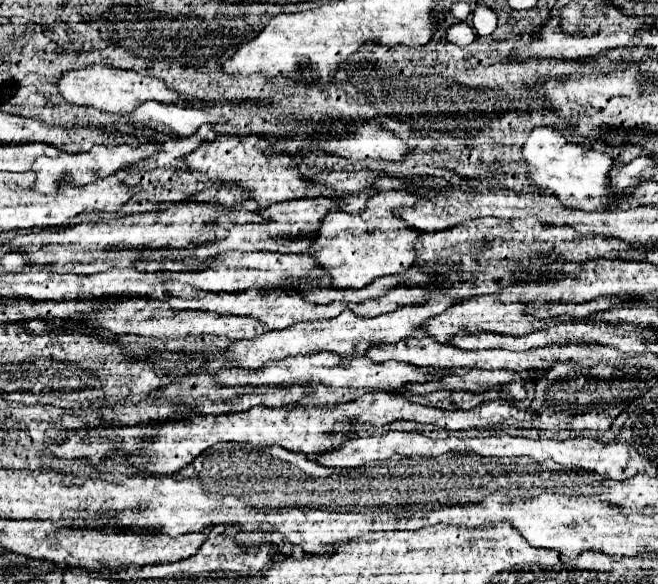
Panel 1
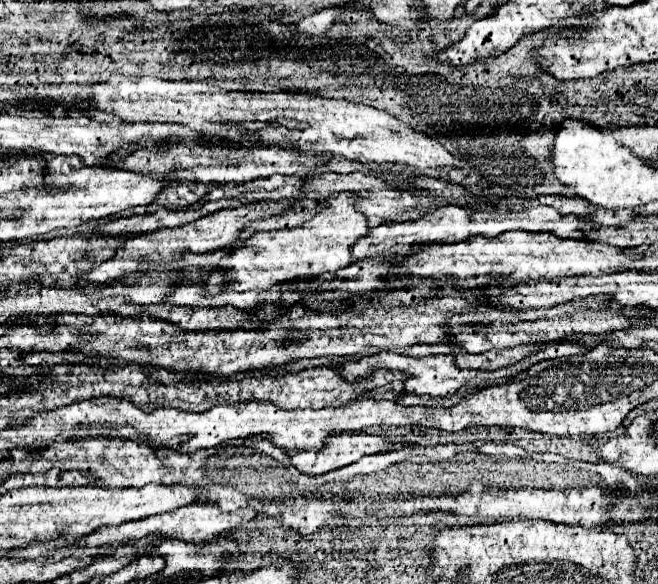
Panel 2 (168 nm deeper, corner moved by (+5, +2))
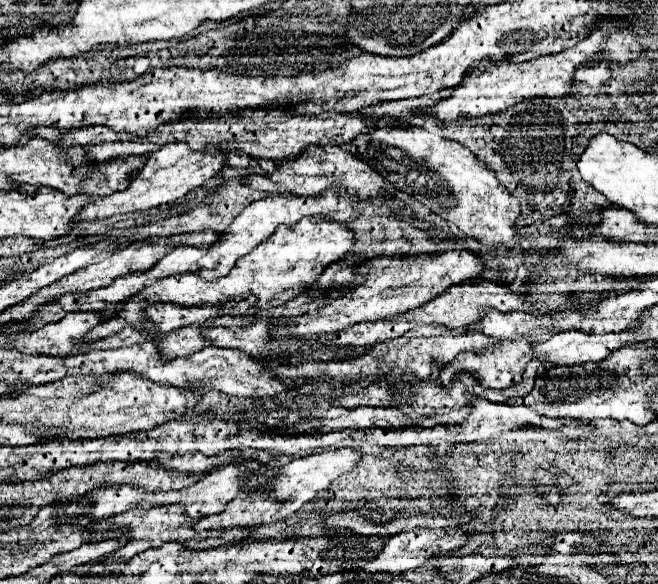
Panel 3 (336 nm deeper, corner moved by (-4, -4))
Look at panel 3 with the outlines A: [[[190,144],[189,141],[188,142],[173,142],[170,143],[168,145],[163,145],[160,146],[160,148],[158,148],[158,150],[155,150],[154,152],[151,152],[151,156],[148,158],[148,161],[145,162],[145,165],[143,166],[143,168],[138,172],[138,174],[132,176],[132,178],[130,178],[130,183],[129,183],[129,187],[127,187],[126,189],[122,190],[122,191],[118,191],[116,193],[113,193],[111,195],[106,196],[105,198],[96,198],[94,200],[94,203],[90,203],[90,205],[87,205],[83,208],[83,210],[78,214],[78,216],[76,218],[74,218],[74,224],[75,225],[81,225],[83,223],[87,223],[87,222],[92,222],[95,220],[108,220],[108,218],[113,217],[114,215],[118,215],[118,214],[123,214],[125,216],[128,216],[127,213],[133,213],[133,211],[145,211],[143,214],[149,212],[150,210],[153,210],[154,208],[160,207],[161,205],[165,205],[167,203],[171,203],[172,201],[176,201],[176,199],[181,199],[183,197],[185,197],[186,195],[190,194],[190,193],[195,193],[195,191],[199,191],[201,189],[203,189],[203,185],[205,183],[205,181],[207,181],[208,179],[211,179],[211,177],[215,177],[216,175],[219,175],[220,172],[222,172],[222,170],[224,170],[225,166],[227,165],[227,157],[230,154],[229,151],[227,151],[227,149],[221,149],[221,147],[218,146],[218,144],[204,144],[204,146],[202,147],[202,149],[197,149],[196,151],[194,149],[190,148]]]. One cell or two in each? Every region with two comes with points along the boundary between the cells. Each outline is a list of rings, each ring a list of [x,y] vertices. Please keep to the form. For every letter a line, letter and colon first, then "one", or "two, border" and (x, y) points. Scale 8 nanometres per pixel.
A: one

